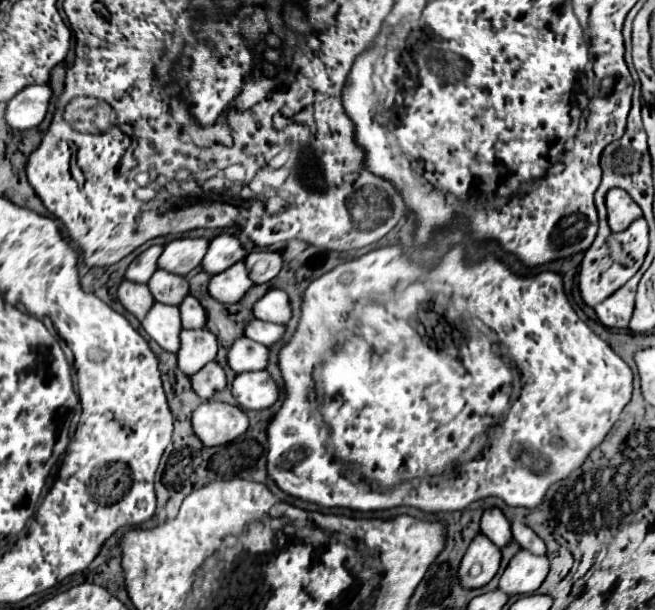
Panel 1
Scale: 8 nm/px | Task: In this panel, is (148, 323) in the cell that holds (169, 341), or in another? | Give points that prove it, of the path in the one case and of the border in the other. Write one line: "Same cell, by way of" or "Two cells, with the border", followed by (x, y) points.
Same cell, by way of (170, 336)

